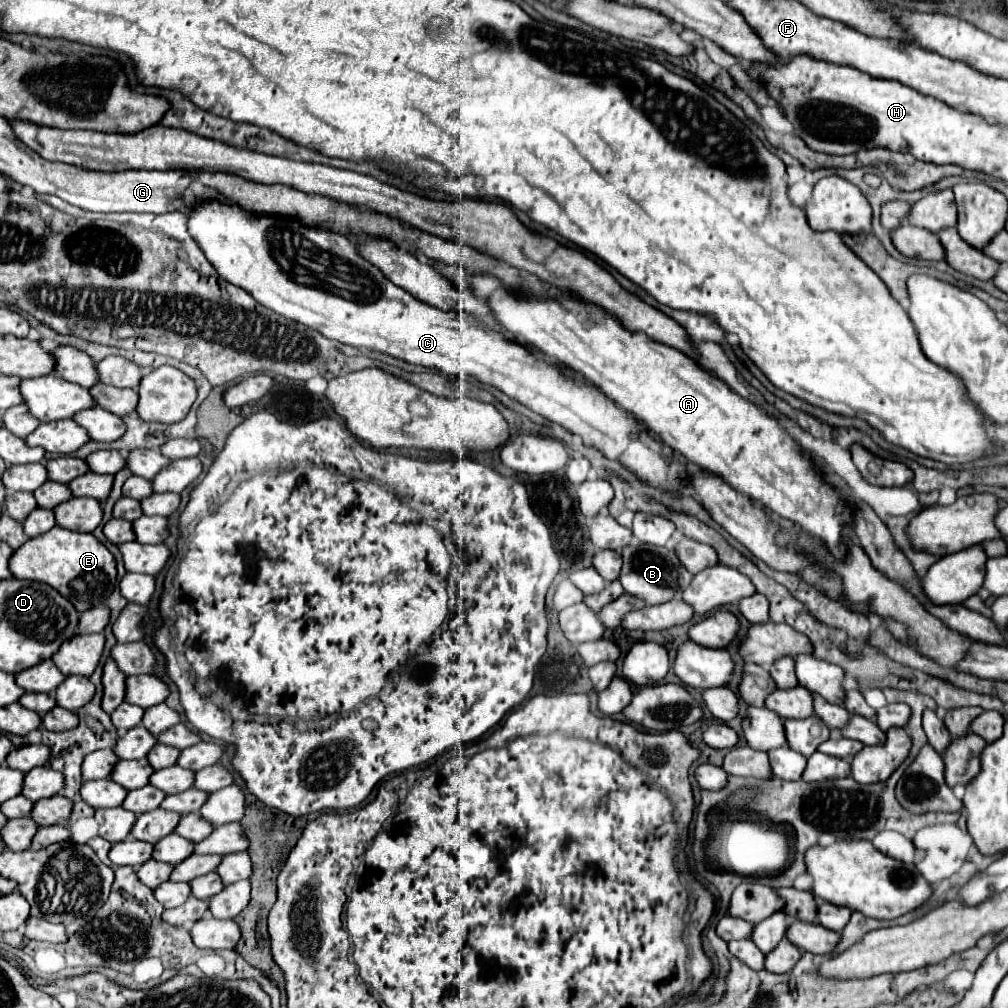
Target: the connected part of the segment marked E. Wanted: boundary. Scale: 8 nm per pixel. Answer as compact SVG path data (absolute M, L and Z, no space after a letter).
M59 525L19 547L9 561L9 569L19 579L35 579L55 587L65 599L71 599L77 611L105 605L117 587L117 561L111 551L91 533L75 533Z

